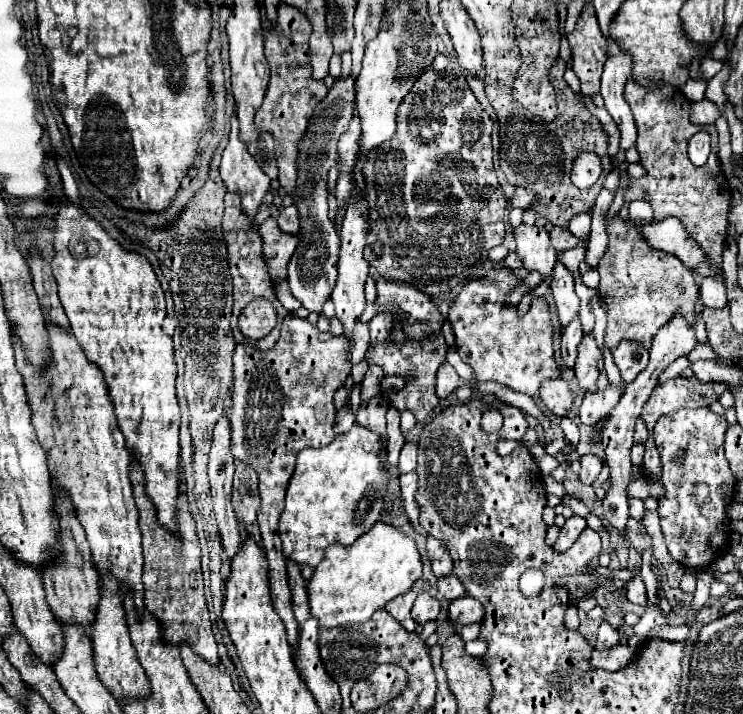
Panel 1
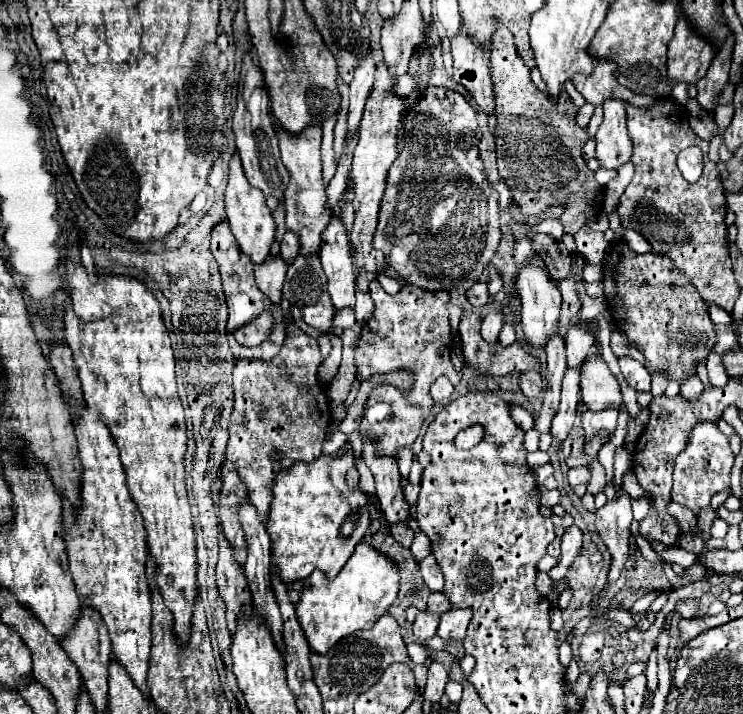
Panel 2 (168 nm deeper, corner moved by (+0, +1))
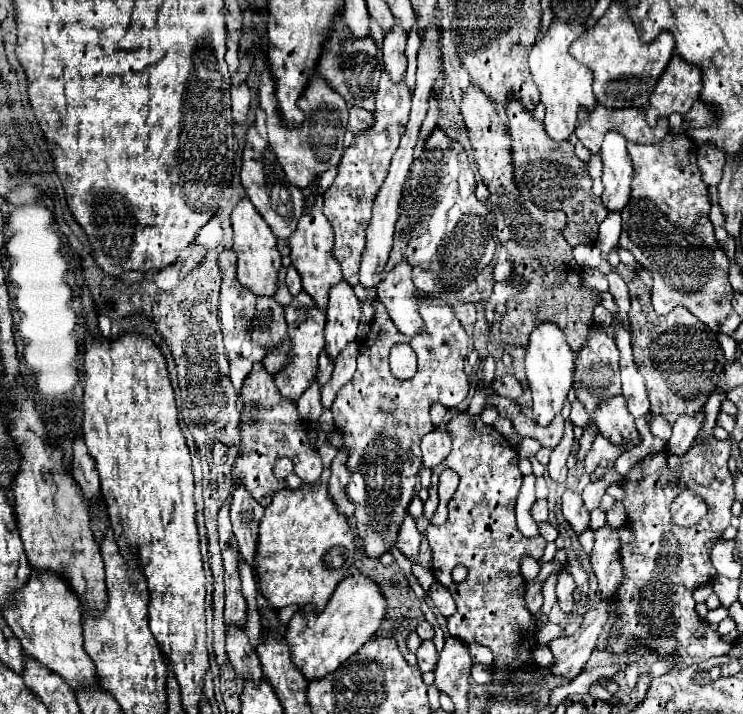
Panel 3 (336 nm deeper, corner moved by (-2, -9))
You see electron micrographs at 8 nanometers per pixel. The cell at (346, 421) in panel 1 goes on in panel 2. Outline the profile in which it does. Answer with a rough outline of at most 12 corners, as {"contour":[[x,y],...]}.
{"contour":[[340,428],[330,430],[322,454],[338,452],[346,442]]}

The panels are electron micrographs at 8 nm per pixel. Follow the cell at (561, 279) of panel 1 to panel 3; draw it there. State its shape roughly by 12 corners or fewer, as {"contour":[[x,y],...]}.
{"contour":[[564,418],[532,430],[542,447],[554,450],[564,434]]}

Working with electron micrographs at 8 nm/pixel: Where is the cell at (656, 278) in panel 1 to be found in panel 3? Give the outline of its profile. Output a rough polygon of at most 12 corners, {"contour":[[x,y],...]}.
{"contour":[[650,272],[630,290],[650,414],[698,414],[726,358],[684,306],[658,316]]}

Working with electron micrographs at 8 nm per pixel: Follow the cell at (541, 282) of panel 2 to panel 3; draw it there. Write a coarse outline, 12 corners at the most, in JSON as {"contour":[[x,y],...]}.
{"contour":[[554,324],[536,326],[526,348],[534,420],[562,412],[574,352]]}

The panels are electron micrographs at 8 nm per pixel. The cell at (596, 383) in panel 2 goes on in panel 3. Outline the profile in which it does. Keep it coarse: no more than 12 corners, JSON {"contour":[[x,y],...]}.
{"contour":[[622,396],[602,402],[594,420],[614,446],[640,446]]}

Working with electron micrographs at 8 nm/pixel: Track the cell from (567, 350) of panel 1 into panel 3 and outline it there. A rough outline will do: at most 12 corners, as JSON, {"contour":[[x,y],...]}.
{"contour":[[568,420],[564,438],[552,452],[548,476],[564,482],[568,472],[566,458],[574,444],[572,422]]}

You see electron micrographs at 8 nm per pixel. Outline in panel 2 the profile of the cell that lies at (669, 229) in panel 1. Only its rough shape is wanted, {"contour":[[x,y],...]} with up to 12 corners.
{"contour":[[628,228],[626,244],[638,254],[650,252],[648,242],[640,232]]}

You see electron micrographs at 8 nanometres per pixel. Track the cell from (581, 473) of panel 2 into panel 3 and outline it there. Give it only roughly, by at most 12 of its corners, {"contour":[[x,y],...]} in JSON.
{"contour":[[564,492],[560,512],[576,536],[590,528],[578,492]]}

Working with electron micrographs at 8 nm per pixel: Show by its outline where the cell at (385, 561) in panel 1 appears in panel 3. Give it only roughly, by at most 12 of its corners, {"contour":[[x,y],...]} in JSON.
{"contour":[[344,578],[320,614],[288,622],[292,664],[326,678],[372,638],[386,600]]}

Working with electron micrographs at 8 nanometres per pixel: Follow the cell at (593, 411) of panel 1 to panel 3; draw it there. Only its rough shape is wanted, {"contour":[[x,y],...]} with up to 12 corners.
{"contour":[[598,434],[584,472],[594,474],[602,460],[616,462],[624,450]]}

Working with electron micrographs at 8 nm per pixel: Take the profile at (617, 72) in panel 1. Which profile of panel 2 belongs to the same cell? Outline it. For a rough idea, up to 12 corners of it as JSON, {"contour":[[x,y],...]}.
{"contour":[[604,102],[604,122],[596,132],[602,168],[630,160],[626,104]]}

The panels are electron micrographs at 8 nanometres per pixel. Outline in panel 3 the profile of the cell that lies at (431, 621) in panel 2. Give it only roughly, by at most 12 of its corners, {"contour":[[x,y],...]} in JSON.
{"contour":[[422,642],[416,658],[420,672],[436,668],[434,642]]}

